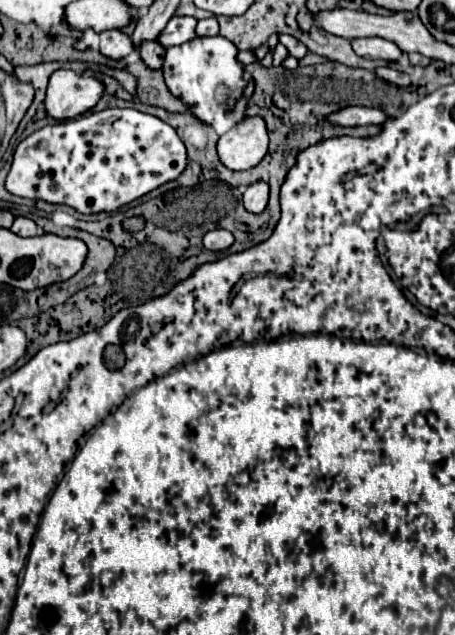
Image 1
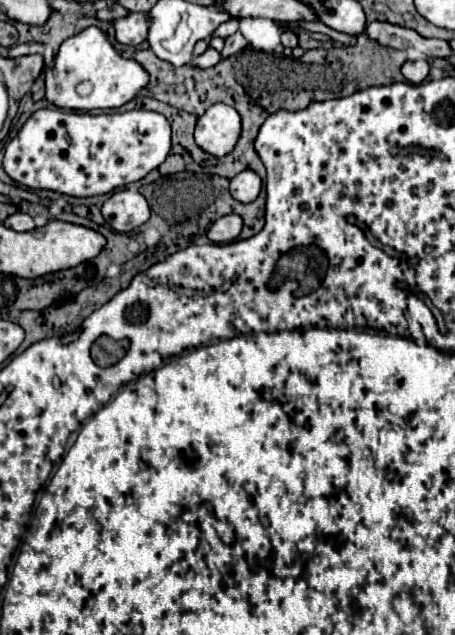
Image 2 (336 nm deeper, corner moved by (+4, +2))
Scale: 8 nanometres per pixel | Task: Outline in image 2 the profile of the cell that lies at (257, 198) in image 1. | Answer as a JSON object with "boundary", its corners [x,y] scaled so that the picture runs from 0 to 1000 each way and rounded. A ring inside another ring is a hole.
{"boundary":[[[549,266],[523,272],[519,279],[505,282],[505,304],[510,304],[510,310],[519,317],[554,320],[567,310],[571,298],[576,298],[571,279],[558,269],[549,269]]]}

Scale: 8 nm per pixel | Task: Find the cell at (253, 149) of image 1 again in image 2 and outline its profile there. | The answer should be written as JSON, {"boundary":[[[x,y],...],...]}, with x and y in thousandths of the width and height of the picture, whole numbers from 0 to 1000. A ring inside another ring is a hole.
{"boundary":[[[470,162],[431,191],[426,222],[440,235],[470,247],[501,244],[523,225],[532,206],[532,187],[514,169]]]}

